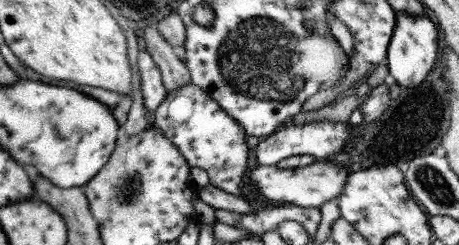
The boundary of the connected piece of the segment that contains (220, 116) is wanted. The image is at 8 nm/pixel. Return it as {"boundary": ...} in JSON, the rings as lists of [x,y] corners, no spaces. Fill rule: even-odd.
{"boundary":[[[192,83],[170,91],[166,94],[166,99],[152,113],[151,125],[177,144],[190,167],[200,167],[208,173],[210,185],[234,197],[245,199],[240,189],[250,157],[250,149],[246,145],[245,127],[223,109],[209,92]]]}

